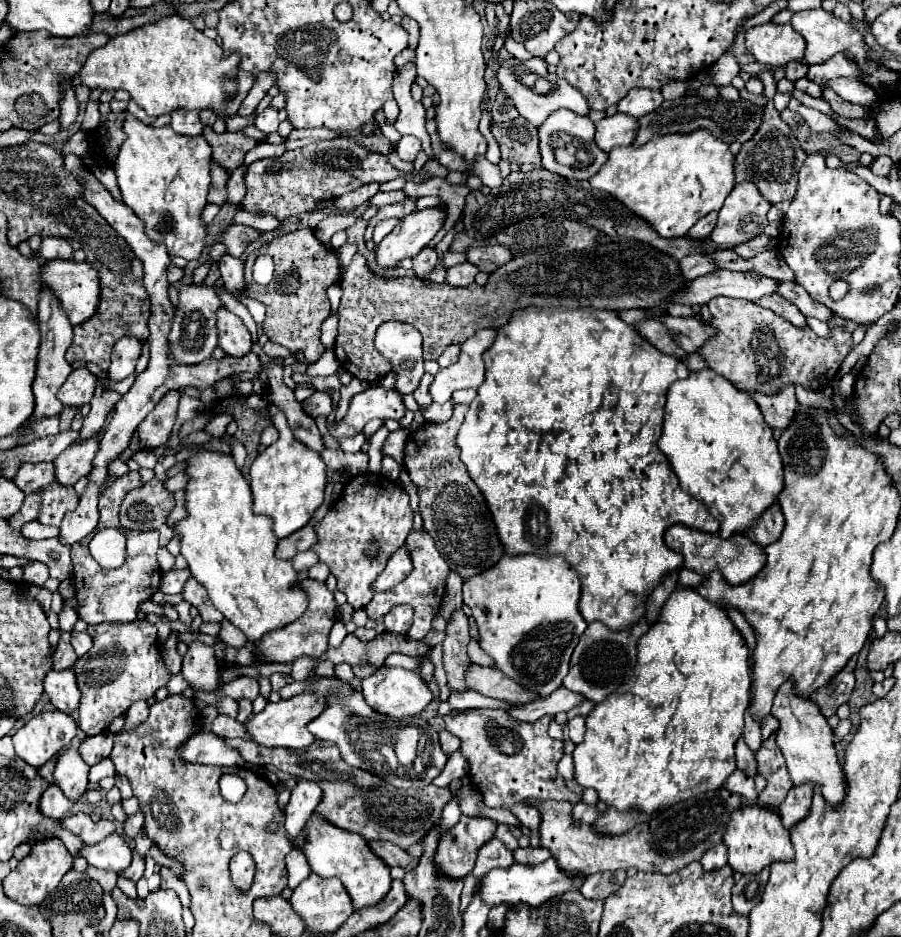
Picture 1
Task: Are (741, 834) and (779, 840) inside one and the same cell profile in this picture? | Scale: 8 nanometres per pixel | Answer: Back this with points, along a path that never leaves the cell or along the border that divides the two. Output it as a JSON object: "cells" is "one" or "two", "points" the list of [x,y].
{"cells":"one","points":[[759,838]]}

